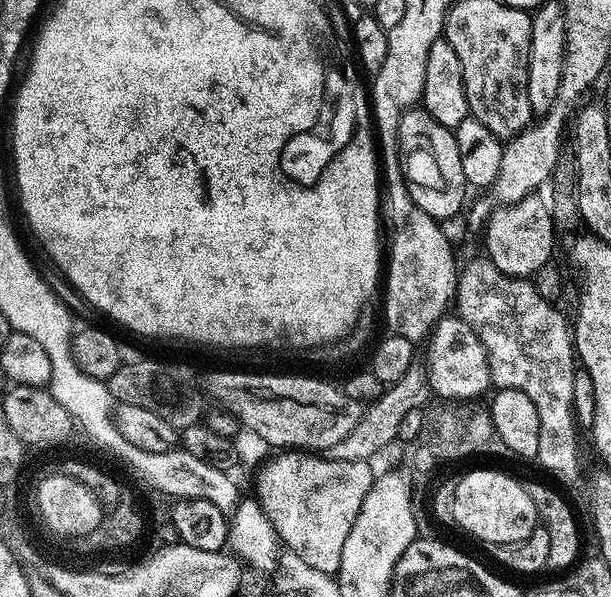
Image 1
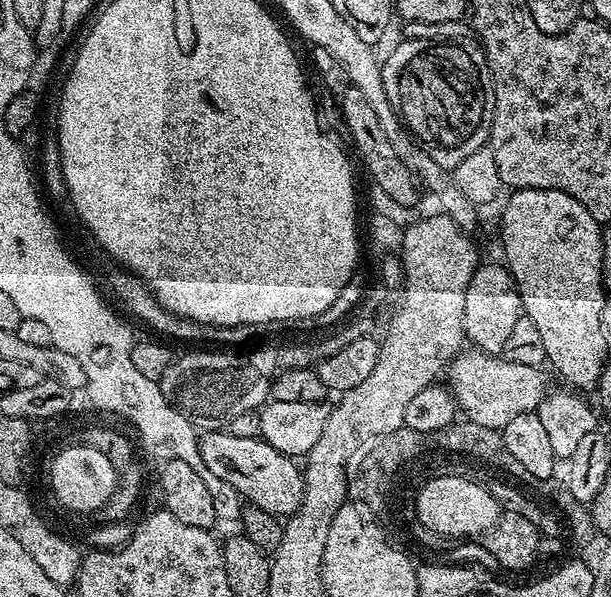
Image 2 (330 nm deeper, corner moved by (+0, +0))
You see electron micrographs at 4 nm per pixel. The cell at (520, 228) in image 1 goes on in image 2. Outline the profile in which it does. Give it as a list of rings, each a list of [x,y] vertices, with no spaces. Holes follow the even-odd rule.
[[[500,262],[481,263],[470,278],[470,286],[466,290],[464,334],[467,343],[482,352],[503,353],[506,340],[513,333],[514,324],[521,315],[520,292],[512,273]]]

